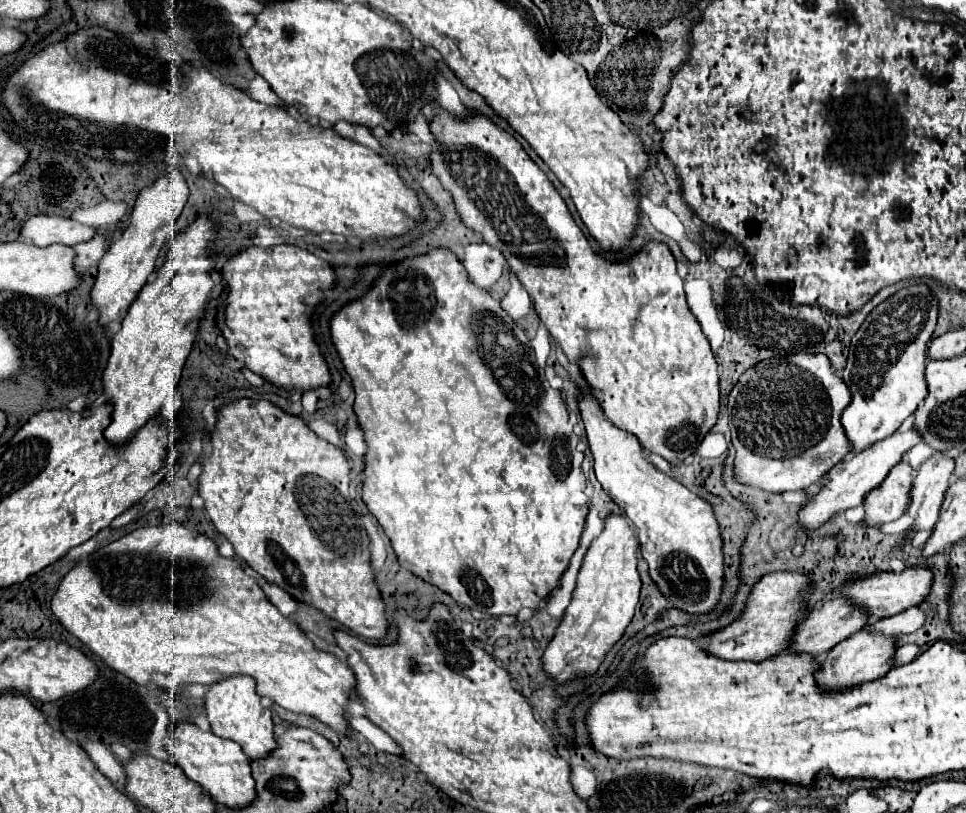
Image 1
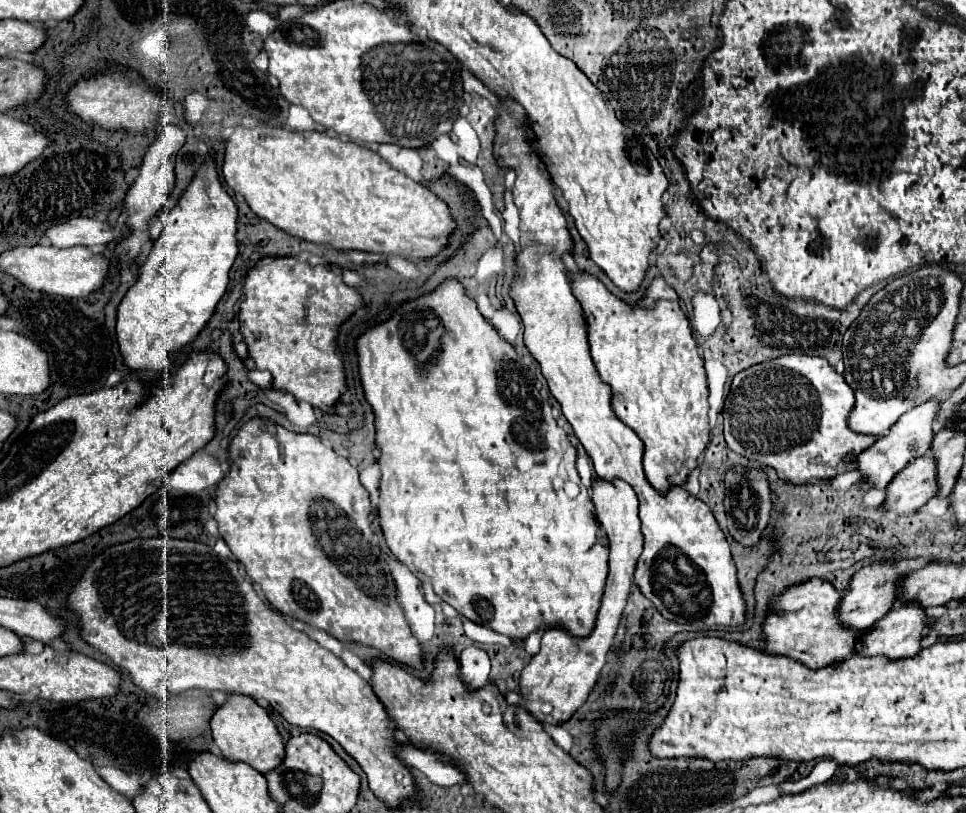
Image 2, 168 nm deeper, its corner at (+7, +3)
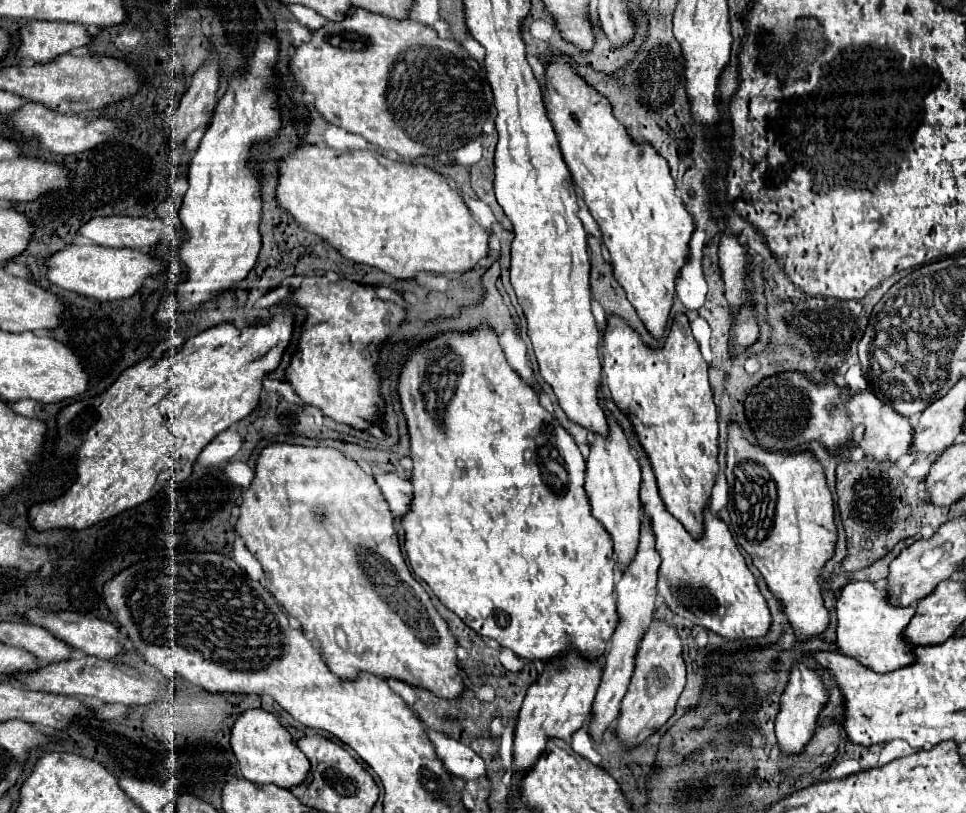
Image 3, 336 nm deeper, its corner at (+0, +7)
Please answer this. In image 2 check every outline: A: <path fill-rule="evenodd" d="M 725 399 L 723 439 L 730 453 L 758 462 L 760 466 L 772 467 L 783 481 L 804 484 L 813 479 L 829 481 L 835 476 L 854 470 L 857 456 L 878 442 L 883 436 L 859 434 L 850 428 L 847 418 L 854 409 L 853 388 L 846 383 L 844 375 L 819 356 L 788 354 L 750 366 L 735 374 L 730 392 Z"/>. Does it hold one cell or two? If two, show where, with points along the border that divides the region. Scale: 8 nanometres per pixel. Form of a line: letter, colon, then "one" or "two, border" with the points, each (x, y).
A: one

